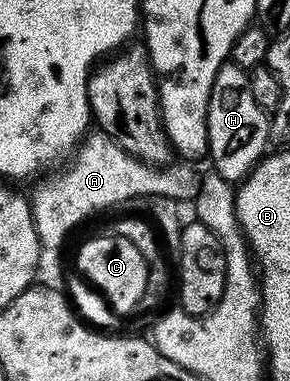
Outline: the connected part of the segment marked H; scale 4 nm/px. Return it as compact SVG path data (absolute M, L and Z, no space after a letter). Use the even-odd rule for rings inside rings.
M232 61L223 63L216 73L216 81L212 81L206 124L209 166L232 185L245 179L259 159L267 154L266 142L270 139L270 131L272 132L271 116L264 109L260 109L260 105L256 105L256 97L252 97L249 74Z

